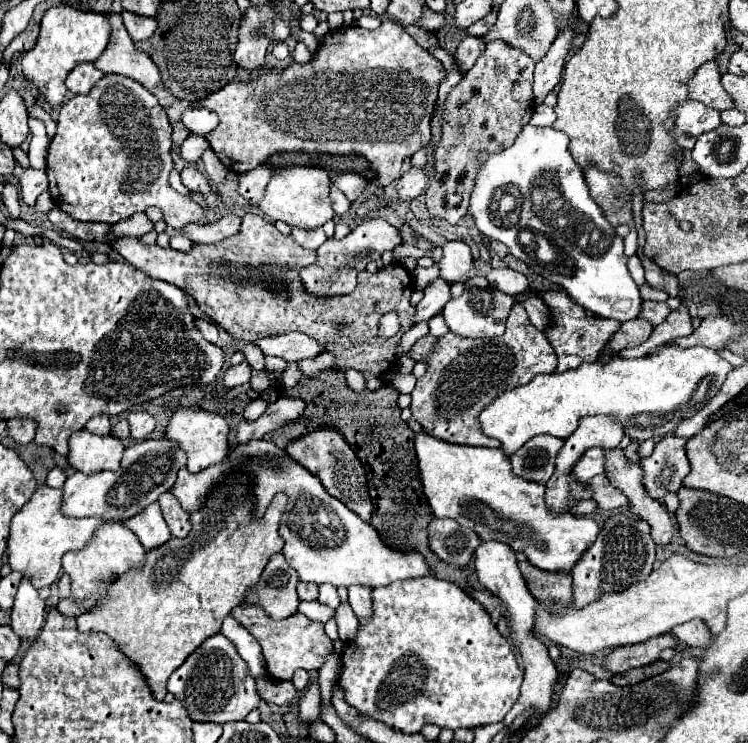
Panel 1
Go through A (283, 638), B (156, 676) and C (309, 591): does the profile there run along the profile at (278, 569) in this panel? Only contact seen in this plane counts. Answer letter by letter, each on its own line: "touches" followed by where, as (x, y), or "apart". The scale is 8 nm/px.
A: touches (266, 613)
B: touches (260, 576)
C: touches (296, 591)

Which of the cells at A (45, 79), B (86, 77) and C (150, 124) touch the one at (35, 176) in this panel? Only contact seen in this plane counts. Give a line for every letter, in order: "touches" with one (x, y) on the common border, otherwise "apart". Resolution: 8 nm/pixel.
A: apart
B: apart
C: touches (47, 178)

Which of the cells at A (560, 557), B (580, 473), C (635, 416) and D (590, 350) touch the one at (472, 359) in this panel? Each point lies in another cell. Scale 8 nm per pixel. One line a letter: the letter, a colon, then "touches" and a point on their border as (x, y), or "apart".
A: touches (457, 443)
B: apart
C: touches (496, 397)
D: touches (552, 349)

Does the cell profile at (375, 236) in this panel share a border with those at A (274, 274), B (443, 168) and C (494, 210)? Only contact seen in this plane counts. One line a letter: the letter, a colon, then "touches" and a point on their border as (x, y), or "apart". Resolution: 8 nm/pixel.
A: touches (323, 296)
B: apart
C: apart

